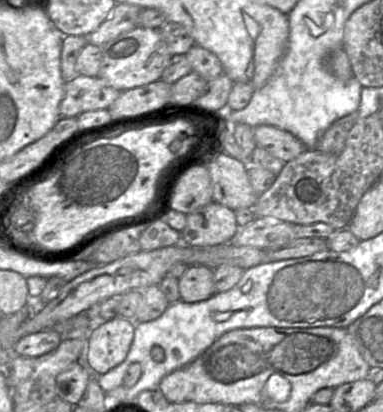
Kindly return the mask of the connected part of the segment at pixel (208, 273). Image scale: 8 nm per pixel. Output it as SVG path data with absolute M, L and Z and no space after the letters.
M191 265L178 279L180 299L186 303L196 303L211 298L214 289L214 269L205 265Z

